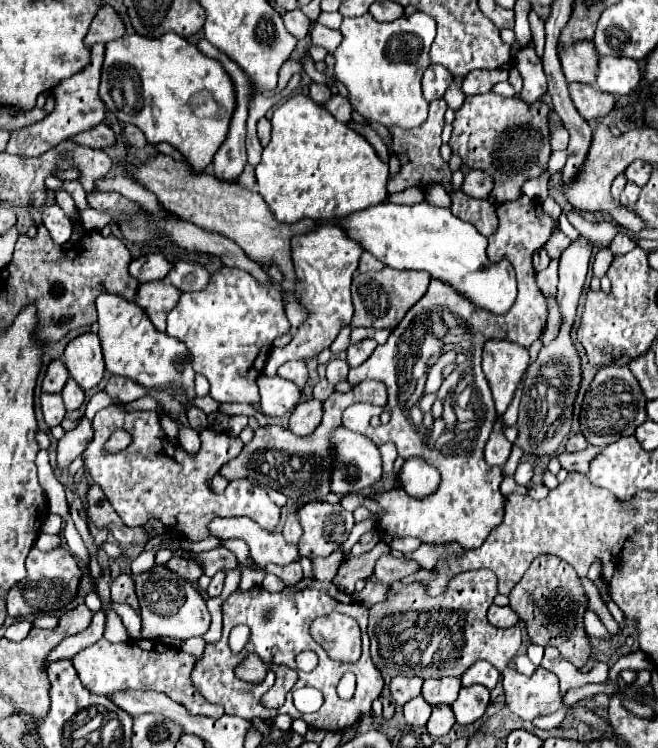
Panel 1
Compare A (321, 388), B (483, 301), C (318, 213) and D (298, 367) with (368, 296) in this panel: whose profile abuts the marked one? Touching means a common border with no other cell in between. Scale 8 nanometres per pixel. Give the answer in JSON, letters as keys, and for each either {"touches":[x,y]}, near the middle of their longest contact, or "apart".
{"A":"apart","B":{"touches":[410,270]},"C":"apart","D":"apart"}

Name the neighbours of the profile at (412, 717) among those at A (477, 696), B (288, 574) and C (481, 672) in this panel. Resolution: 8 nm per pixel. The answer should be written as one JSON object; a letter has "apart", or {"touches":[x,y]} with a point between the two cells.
{"A":"apart","B":"apart","C":"apart"}

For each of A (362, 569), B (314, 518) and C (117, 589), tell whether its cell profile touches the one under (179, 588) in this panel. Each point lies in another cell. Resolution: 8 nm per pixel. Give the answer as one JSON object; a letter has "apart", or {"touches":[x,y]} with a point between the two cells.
{"A":"apart","B":"apart","C":{"touches":[135,592]}}

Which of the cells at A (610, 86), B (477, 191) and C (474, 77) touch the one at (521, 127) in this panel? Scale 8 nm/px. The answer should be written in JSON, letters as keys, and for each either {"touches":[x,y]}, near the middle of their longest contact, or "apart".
{"A":"apart","B":{"touches":[489,175]},"C":{"touches":[477,93]}}

